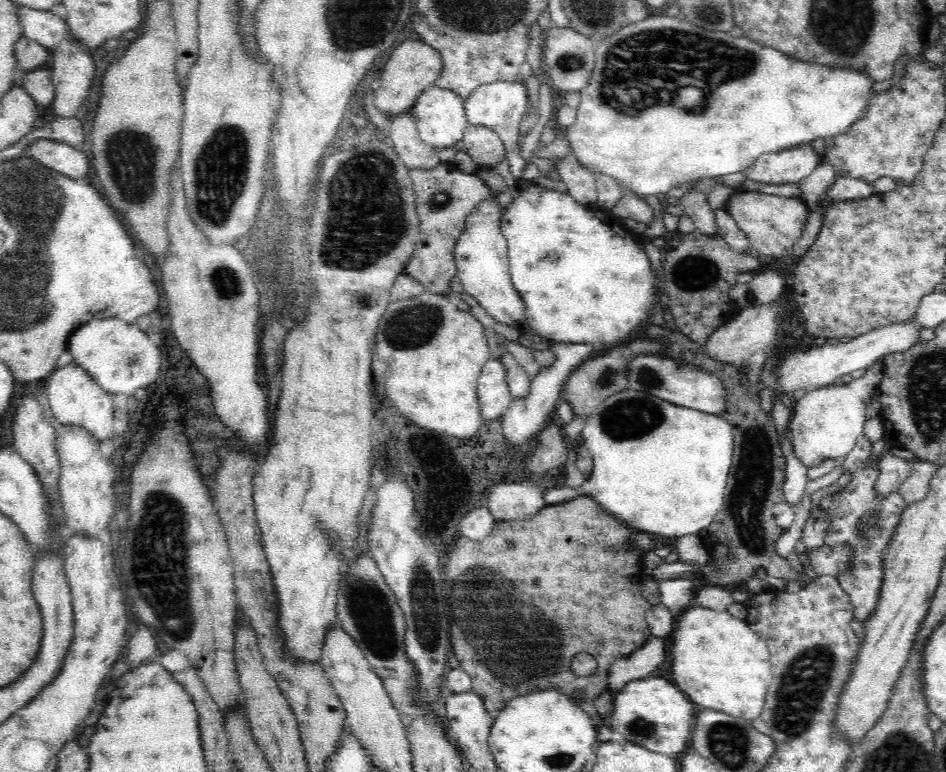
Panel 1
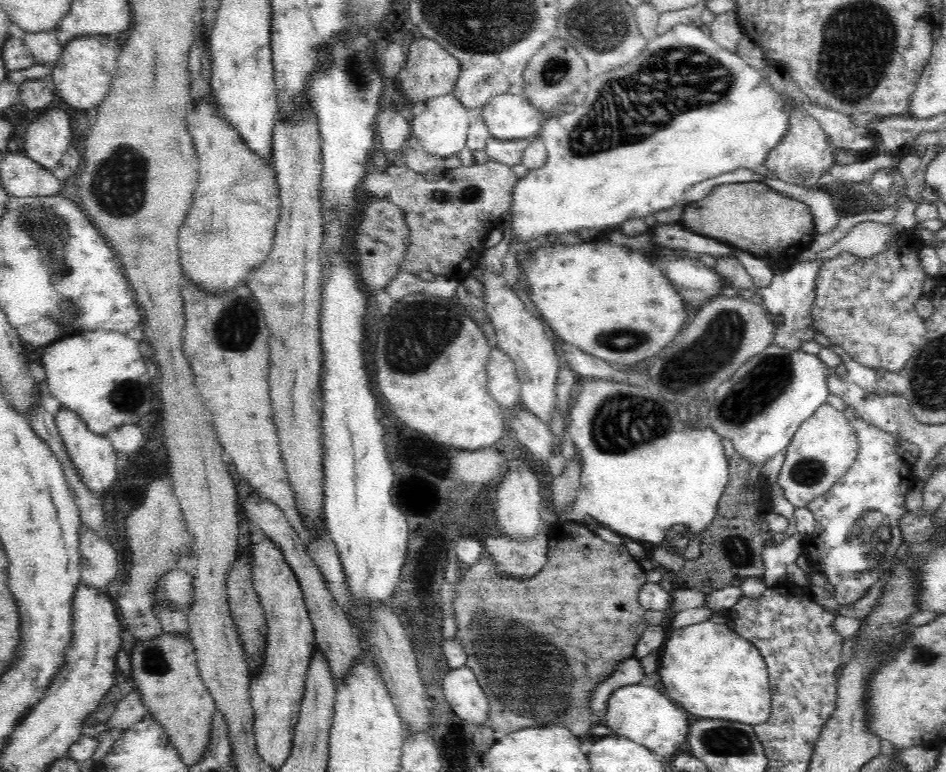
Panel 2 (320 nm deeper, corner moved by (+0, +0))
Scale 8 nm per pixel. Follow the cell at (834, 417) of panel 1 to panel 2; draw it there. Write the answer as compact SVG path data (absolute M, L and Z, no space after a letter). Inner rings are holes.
M829 403L819 406L810 418L799 427L786 450L785 460L777 483L784 491L784 498L795 508L806 506L830 490L856 460L860 449L857 435L842 411Z

